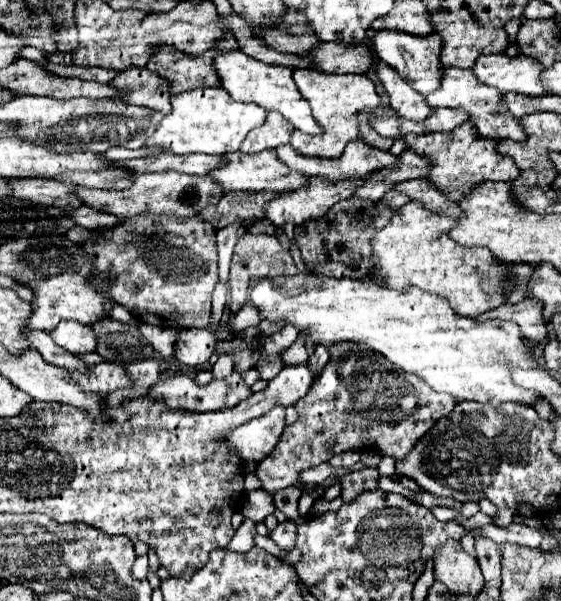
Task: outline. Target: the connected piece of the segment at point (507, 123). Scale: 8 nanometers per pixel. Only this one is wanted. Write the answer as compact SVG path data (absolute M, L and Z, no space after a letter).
M440 68L440 88L430 92L426 96L426 104L432 108L460 108L470 114L472 124L476 126L478 134L484 138L510 138L510 140L524 140L526 134L522 132L522 126L518 124L518 118L506 116L506 112L498 112L498 96L504 96L502 92L494 92L494 88L486 88L486 84L478 84L474 80L474 74L464 68Z

